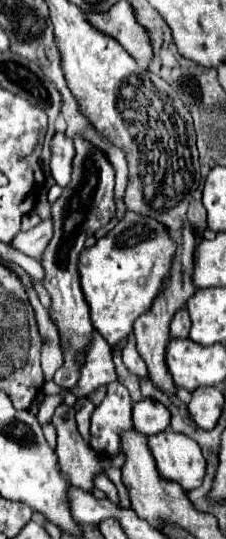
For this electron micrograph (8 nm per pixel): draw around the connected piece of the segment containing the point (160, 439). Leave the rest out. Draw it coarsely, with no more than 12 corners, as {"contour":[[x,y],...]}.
{"contour":[[173,430],[149,436],[163,478],[185,492],[201,486],[205,458]]}

